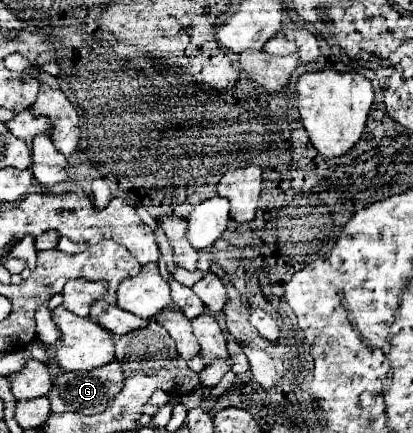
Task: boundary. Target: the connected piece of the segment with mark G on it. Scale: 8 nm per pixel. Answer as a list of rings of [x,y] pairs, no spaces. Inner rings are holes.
[[[109,363],[105,367],[97,367],[91,371],[73,371],[73,373],[61,373],[53,379],[53,385],[47,393],[47,399],[51,401],[51,411],[75,411],[75,413],[101,413],[113,397],[123,387],[123,373],[117,363]]]

